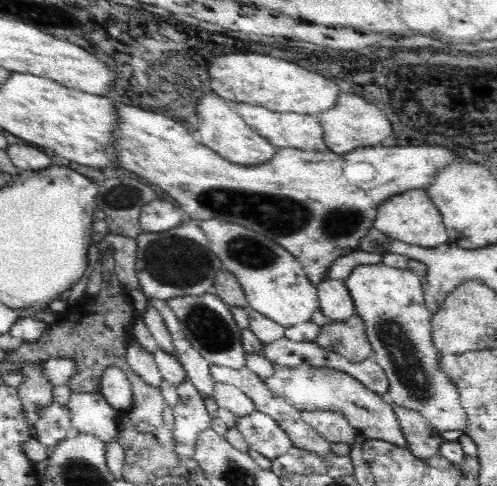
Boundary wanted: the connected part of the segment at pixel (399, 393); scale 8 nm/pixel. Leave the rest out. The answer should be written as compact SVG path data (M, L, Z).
M383 262L372 265L360 265L345 278L348 290L354 299L357 313L363 318L367 328L367 337L375 352L376 360L386 371L389 380L389 402L416 410L428 418L438 431L462 431L465 433L467 415L461 406L460 394L454 383L438 369L440 352L432 345L430 337L430 316L432 313L424 303L424 292L419 274L408 268L392 268Z

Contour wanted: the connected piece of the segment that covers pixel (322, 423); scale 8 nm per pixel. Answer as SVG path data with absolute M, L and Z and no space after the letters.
M302 410L302 419L318 432L328 443L354 443L358 433L340 412L328 410Z

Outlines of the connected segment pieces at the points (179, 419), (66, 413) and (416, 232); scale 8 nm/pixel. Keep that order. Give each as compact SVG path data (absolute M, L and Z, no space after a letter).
M182 364L182 368L184 368L184 380L176 384L179 400L173 409L175 417L173 434L176 444L194 446L197 435L203 429L211 427L211 416L207 412L202 394L187 374L185 364Z
M52 402L49 406L41 407L37 412L39 416L33 427L38 434L38 441L46 445L50 453L56 445L74 433L72 411L68 405L62 406Z
M412 189L385 200L377 210L374 226L385 235L396 238L406 244L432 248L448 242L443 218L438 209L426 197L424 189Z

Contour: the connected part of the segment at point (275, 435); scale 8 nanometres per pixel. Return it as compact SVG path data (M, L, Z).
M255 411L238 418L237 430L249 448L256 450L270 461L282 456L293 446L288 434L268 414Z

